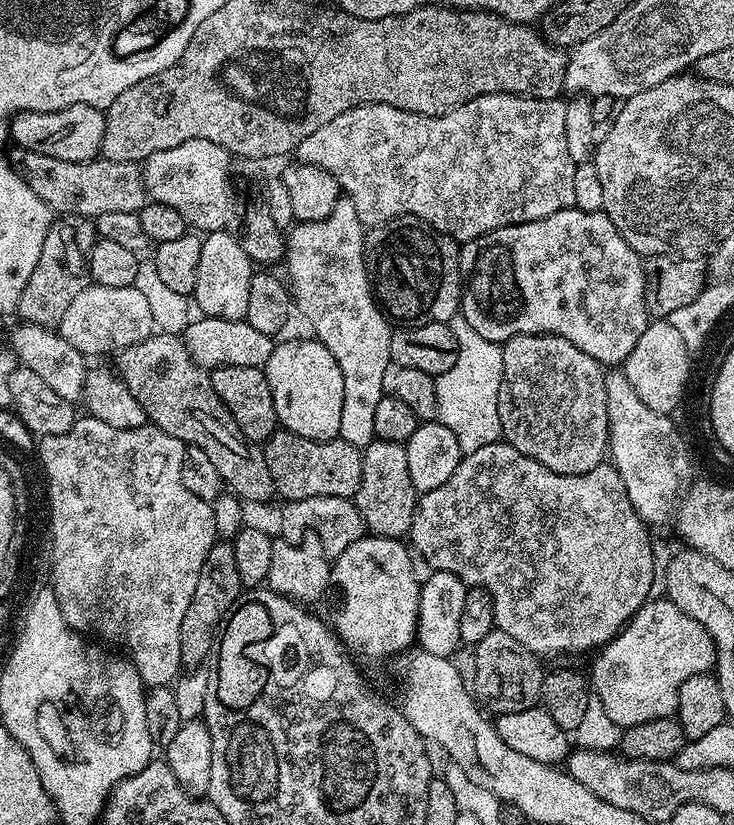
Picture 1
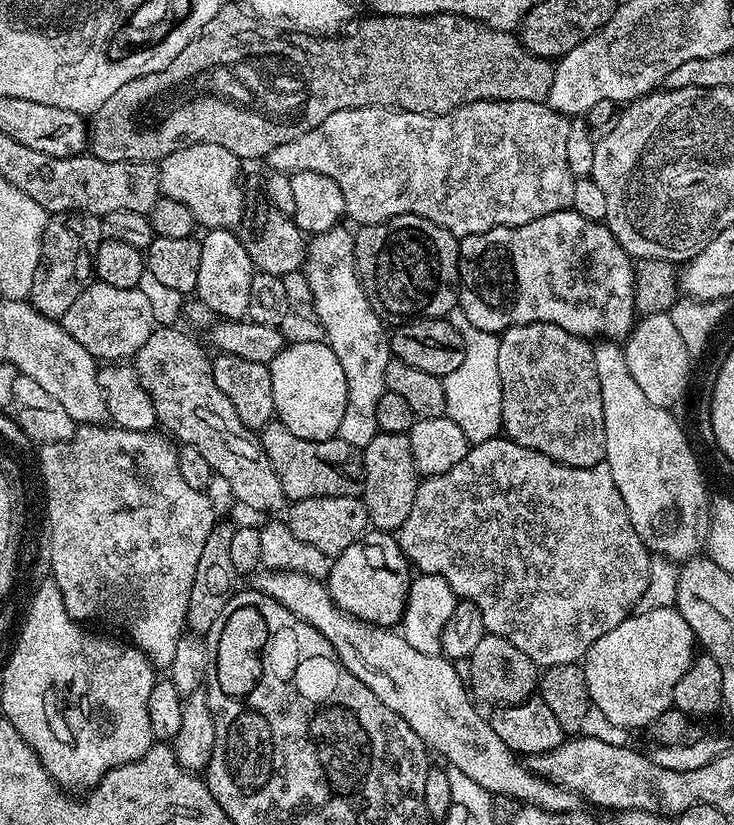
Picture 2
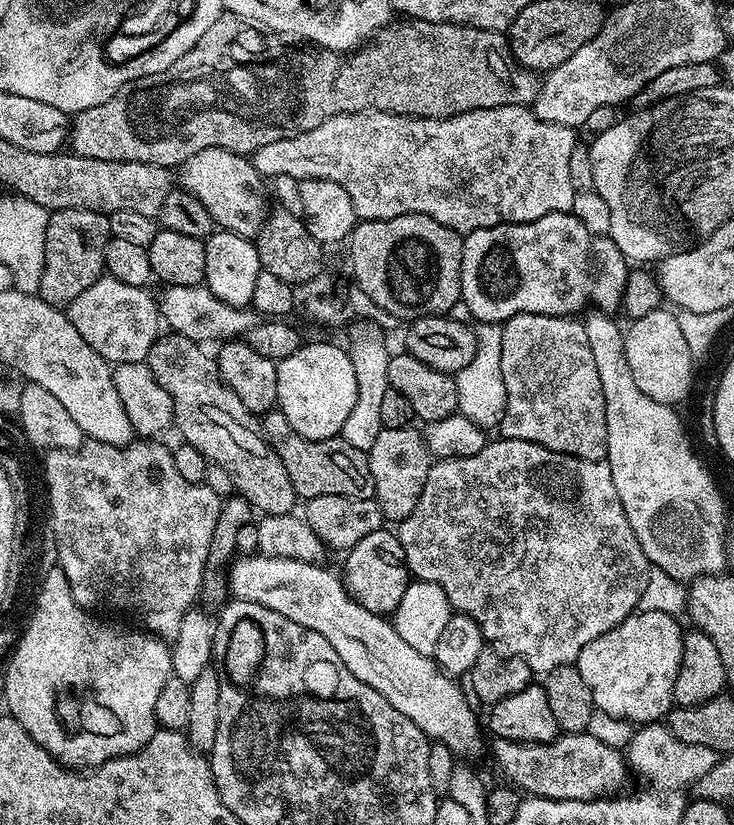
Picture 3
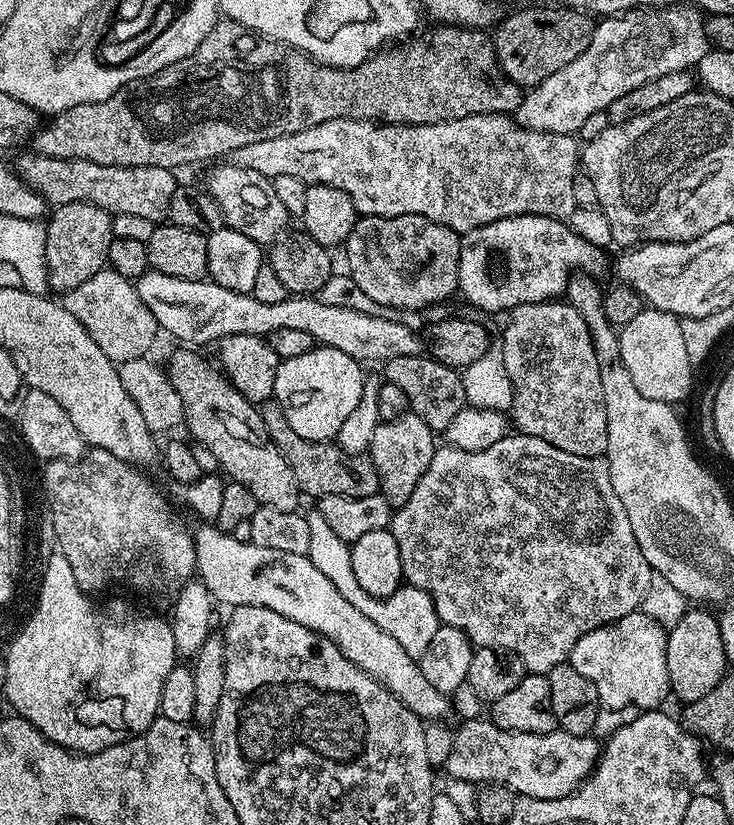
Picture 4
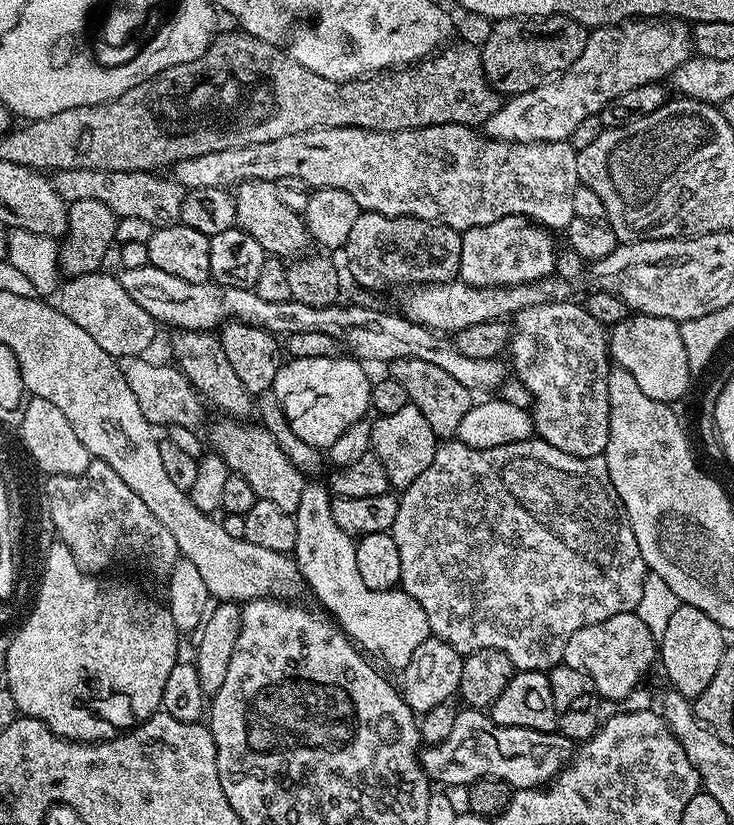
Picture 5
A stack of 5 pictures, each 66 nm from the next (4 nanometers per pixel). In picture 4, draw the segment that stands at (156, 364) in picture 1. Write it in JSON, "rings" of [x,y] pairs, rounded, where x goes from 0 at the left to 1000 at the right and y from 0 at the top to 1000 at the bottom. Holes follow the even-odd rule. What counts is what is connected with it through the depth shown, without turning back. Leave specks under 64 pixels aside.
{"rings":[[[256,419],[244,424],[247,427],[230,434],[226,450],[237,473],[243,473],[243,482],[248,482],[249,518],[256,519],[263,528],[260,532],[281,541],[296,556],[298,571],[315,585],[335,589],[335,594],[346,599],[350,612],[405,619],[410,615],[411,598],[406,584],[401,584],[401,570],[395,570],[395,560],[384,555],[379,541],[373,541],[366,531],[353,493],[330,482],[330,478],[324,478],[324,473],[319,473],[319,468],[293,445],[289,447],[267,428],[271,425]]]}

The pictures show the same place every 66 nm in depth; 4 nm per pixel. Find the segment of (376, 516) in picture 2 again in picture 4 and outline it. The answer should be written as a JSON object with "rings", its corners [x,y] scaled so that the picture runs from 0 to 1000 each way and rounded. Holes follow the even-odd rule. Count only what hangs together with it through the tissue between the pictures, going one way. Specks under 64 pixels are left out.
{"rings":[[[560,502],[548,507],[537,507],[537,512],[520,512],[510,521],[510,531],[504,531],[504,541],[499,552],[507,556],[507,564],[515,575],[516,600],[523,601],[535,617],[542,617],[553,608],[559,608],[559,599],[564,599],[564,589],[569,589],[569,584],[575,584],[575,575],[580,575],[580,570],[586,570],[586,555],[591,555],[597,542],[597,535],[593,532],[595,533],[595,530],[589,519],[580,516],[580,512],[575,512],[575,507]]]}

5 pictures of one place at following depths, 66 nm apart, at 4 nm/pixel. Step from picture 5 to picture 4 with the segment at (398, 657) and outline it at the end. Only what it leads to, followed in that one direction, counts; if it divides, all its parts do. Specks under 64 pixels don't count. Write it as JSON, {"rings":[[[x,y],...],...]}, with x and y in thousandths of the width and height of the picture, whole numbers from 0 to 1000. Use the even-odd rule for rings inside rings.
{"rings":[[[421,619],[418,628],[422,638],[422,662],[418,673],[422,681],[439,696],[444,696],[444,701],[450,705],[455,705],[455,710],[460,715],[460,720],[466,720],[466,725],[471,725],[499,749],[504,749],[504,753],[519,760],[526,768],[531,768],[531,773],[537,773],[537,778],[542,778],[542,783],[548,783],[548,788],[553,788],[556,795],[571,798],[586,782],[586,776],[591,772],[593,766],[602,760],[586,720],[560,710],[548,710],[537,720],[522,725],[501,722],[499,715],[493,715],[493,710],[488,710],[488,701],[482,701],[478,663],[466,652],[460,652],[460,647],[455,647],[455,642],[450,642],[444,628],[439,628],[436,619]]]}

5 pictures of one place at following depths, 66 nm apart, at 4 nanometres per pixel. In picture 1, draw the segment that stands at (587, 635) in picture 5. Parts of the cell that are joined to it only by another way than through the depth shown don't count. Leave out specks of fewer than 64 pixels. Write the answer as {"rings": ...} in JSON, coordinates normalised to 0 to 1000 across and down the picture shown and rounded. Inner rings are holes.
{"rings":[[[884,725],[861,745],[860,752],[831,777],[811,792],[812,801],[804,813],[804,833],[817,847],[826,865],[842,875],[846,885],[869,880],[875,875],[891,875],[891,870],[920,869],[924,856],[924,836],[935,822],[952,815],[970,815],[975,802],[975,784],[967,768],[940,744],[924,739],[918,730],[909,725]]]}

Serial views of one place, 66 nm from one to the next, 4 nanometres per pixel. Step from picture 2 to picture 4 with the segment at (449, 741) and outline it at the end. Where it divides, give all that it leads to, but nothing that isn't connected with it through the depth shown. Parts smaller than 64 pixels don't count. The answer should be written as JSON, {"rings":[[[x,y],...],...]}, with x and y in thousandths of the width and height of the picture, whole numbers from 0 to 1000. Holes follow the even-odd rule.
{"rings":[[[289,633],[271,638],[274,640],[264,645],[270,702],[283,712],[296,733],[308,732],[311,737],[360,735],[395,749],[454,777],[471,798],[529,834],[531,841],[541,844],[574,874],[594,875],[605,870],[612,845],[576,821],[571,804],[556,795],[531,768],[460,720],[455,705],[422,681],[420,673],[390,672],[390,667],[368,667],[368,662],[324,657]]]}

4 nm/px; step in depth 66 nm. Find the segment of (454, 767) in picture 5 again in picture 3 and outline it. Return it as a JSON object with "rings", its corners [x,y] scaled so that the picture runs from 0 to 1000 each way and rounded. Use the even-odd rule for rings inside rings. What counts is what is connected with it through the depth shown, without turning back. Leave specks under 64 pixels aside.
{"rings":[[[802,887],[764,890],[743,902],[713,902],[672,896],[668,912],[693,952],[725,967],[743,970],[816,970],[841,959],[858,932],[846,908],[815,899]]]}

